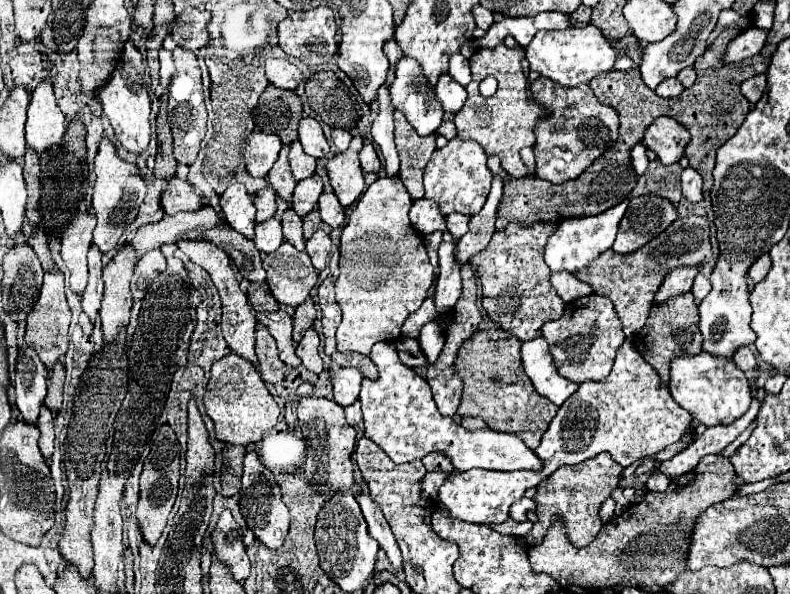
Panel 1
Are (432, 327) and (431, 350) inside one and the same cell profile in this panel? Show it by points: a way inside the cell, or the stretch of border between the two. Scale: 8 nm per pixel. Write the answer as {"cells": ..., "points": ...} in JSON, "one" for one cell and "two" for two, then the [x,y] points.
{"cells":"one","points":[[431,339]]}

